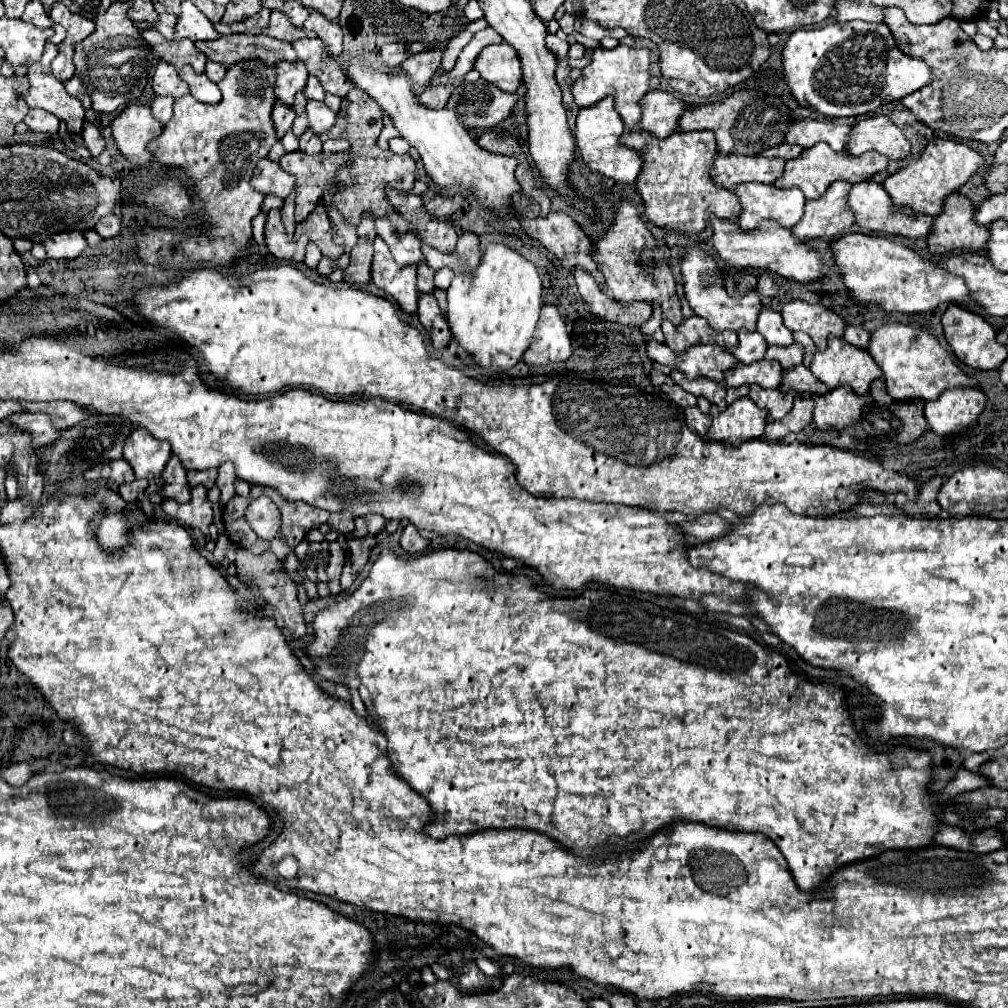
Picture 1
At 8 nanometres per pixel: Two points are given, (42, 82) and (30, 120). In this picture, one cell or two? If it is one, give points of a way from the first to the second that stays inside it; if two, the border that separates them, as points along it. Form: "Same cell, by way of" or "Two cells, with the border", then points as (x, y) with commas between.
Two cells, with the border (30, 109), (40, 108), (46, 110), (47, 112), (51, 112), (51, 114), (55, 114), (55, 116), (57, 116), (57, 118), (59, 118), (60, 121)

